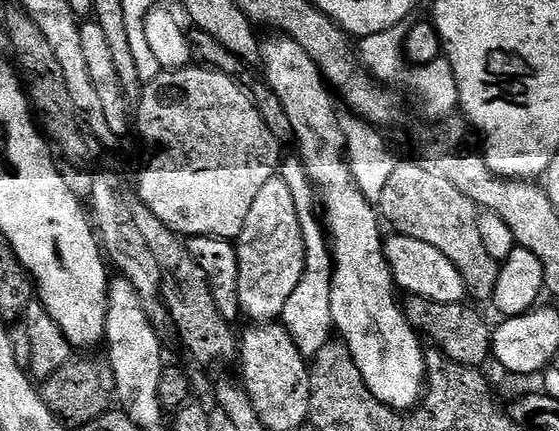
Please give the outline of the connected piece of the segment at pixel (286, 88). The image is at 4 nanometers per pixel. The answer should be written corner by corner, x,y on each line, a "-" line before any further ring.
276,33
271,37
273,39
265,38
260,45
259,58
262,63
264,59
262,79
278,97
278,101
282,101
286,117
290,117
294,147
300,150
298,158
304,164
304,169
308,172
308,177
312,180
313,188
318,192
318,199
322,204
322,215
326,220
326,234
330,240
332,257
330,317
335,334
339,342
345,343
348,347
350,357
354,357
354,365
358,365
358,373
362,373
366,389
370,389
370,393
374,393
374,397
378,397
382,405
393,407
396,411
411,411
423,399
426,390
428,378
426,347
416,328
410,325
405,308
401,304
400,307
396,304
398,288
384,252
386,235
380,232
381,216
377,208
360,192
352,176
352,170
348,167
342,125
338,119
336,121
336,109
332,105
333,92
326,86
320,67
314,65
310,55
288,35

